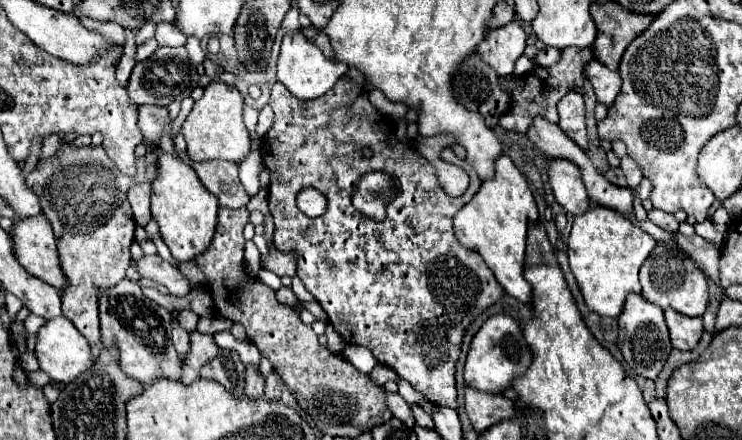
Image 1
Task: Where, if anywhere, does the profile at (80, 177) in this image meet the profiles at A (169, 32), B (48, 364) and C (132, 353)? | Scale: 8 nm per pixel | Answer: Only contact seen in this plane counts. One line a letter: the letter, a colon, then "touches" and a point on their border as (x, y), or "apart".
A: apart
B: touches (77, 329)
C: touches (98, 305)

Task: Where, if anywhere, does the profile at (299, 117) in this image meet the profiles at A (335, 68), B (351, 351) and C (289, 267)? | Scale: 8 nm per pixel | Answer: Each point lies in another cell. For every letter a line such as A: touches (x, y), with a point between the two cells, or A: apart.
A: touches (309, 99)
B: touches (365, 348)
C: touches (287, 251)

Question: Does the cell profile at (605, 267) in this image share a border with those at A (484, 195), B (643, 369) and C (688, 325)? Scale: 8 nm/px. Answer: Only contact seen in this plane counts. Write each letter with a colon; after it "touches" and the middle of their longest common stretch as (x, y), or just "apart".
A: apart
B: touches (625, 299)
C: apart

